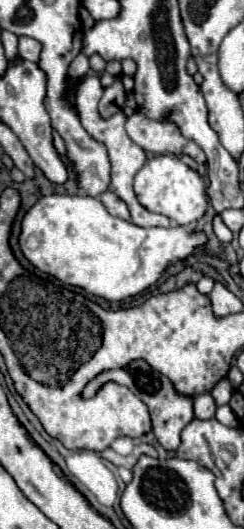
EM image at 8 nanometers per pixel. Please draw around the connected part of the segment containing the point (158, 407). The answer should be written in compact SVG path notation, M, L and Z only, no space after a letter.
M135 359L135 361L131 361L127 367L123 367L123 369L109 369L109 371L103 371L103 373L99 373L95 379L91 379L85 387L83 387L83 391L81 391L81 397L93 397L97 391L99 391L99 387L103 385L103 383L107 383L107 381L115 381L115 383L119 383L119 385L125 385L125 387L129 387L145 405L147 405L147 409L149 409L149 413L151 413L151 423L153 423L153 433L155 433L155 437L157 437L157 441L159 441L159 445L161 447L165 447L167 451L175 451L179 445L181 445L181 431L183 431L183 427L185 425L189 425L191 421L193 421L193 399L191 397L185 397L185 395L179 395L177 391L175 391L175 387L171 385L171 381L163 375L163 373L159 373L159 371L153 371L151 367L149 367L149 363L145 363L143 359Z

